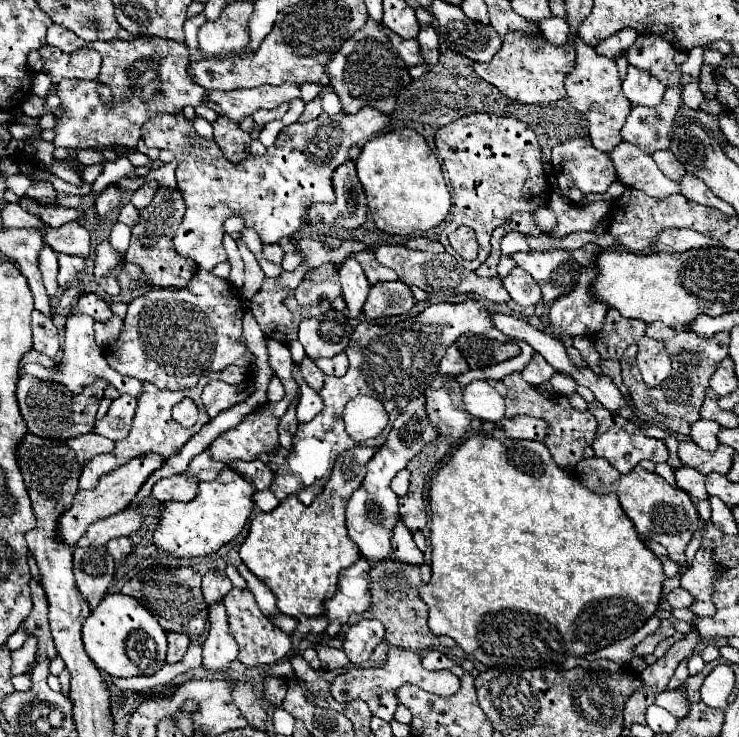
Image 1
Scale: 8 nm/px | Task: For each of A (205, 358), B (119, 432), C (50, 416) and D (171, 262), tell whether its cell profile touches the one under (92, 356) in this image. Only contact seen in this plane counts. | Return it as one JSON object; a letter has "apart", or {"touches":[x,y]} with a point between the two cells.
{"A":{"touches":[117,371]},"B":{"touches":[129,395]},"C":{"touches":[64,385]},"D":"apart"}

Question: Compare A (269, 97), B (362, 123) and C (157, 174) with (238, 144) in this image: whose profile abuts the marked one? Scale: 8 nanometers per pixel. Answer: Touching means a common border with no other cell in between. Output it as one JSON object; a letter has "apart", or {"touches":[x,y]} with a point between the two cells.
{"A":{"touches":[231,119]},"B":{"touches":[224,154]},"C":"apart"}

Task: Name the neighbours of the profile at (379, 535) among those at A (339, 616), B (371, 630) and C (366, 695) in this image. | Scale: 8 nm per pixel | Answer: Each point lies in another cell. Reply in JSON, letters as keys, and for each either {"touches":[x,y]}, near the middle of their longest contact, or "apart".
{"A":{"touches":[365,558]},"B":"apart","C":"apart"}

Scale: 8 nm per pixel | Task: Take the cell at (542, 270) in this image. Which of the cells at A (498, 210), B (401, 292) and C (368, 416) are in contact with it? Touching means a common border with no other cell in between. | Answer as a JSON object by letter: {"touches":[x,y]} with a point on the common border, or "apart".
{"A":"apart","B":"apart","C":"apart"}

